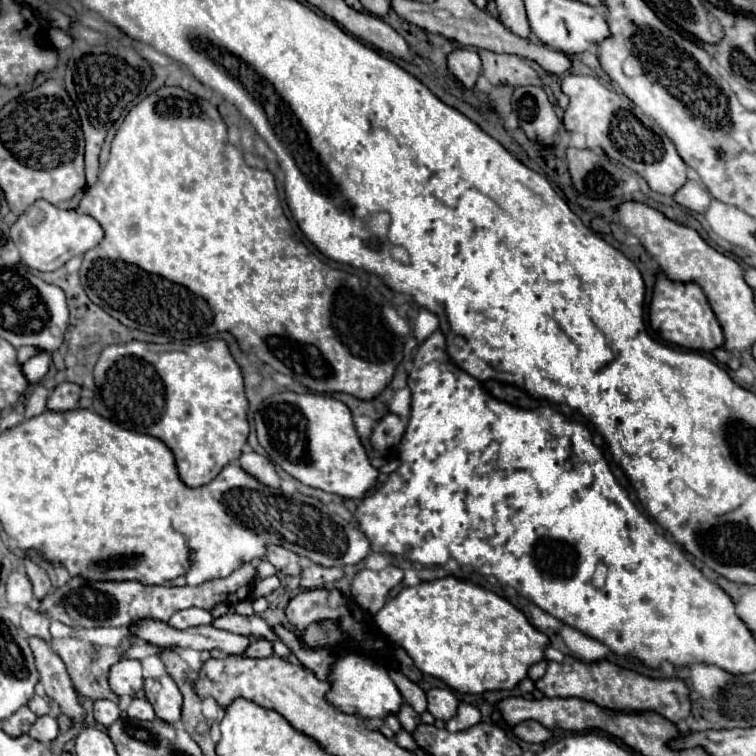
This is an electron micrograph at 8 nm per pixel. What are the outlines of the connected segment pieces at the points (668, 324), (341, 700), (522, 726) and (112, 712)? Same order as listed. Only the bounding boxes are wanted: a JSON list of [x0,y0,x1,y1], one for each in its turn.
[[649,277,723,351],[327,653,403,719],[513,721,553,743],[93,699,121,727]]

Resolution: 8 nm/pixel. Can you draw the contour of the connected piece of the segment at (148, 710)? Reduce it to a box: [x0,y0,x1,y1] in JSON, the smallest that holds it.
[127,697,155,721]

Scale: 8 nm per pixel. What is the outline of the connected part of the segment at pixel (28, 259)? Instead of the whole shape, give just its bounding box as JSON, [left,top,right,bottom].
[11,201,103,271]

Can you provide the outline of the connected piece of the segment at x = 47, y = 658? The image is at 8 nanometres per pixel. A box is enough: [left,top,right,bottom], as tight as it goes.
[29,637,85,725]

